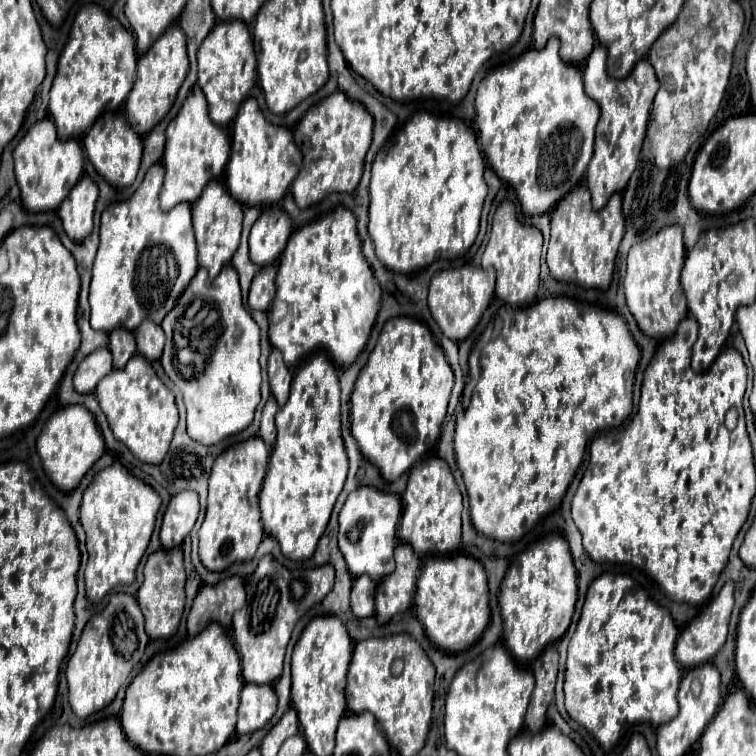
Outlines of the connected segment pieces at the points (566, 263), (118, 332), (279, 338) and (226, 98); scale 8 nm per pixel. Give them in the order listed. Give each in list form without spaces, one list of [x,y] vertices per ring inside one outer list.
[[[584,185],[570,191],[552,211],[552,237],[548,243],[548,267],[556,281],[572,281],[584,289],[608,289],[614,275],[614,259],[624,235],[622,197],[614,193],[602,211],[590,207]]]
[[[116,327],[116,329],[110,333],[108,349],[110,349],[110,353],[112,353],[114,367],[116,367],[116,369],[126,367],[128,359],[136,353],[134,333],[132,333],[132,331],[126,331],[124,327]]]
[[[336,207],[332,213],[294,231],[278,265],[276,301],[282,301],[288,311],[278,321],[274,319],[272,311],[268,311],[268,319],[270,319],[268,337],[272,347],[282,351],[284,363],[290,369],[300,361],[300,357],[306,351],[314,347],[328,349],[330,357],[336,361],[338,367],[350,367],[356,361],[356,357],[360,355],[360,351],[364,349],[370,337],[372,325],[380,309],[380,287],[370,271],[370,265],[362,255],[362,245],[356,233],[356,219],[350,209]]]
[[[240,19],[218,21],[214,25],[214,31],[210,31],[202,47],[198,49],[198,87],[208,99],[210,119],[220,127],[228,127],[234,121],[240,103],[250,95],[254,83],[256,53],[246,23],[242,23]]]

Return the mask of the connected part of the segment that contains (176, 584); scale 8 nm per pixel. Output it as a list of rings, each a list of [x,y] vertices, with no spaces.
[[[158,549],[148,557],[144,565],[144,583],[136,599],[144,613],[146,633],[150,635],[150,639],[168,639],[178,631],[178,623],[184,613],[184,599],[186,599],[184,583],[186,583],[186,573],[184,573],[180,549],[170,549],[170,551]]]

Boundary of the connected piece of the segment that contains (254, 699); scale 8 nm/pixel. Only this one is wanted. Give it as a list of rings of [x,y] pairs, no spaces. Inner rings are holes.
[[[246,683],[242,689],[236,731],[240,735],[244,735],[244,733],[254,733],[254,731],[262,729],[276,713],[276,703],[278,703],[278,699],[276,699],[272,685],[254,687],[254,685]]]

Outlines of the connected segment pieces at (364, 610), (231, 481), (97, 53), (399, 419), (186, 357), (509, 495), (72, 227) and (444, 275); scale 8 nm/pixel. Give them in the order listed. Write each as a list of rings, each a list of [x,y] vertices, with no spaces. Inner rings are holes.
[[[368,575],[354,579],[352,595],[350,595],[350,609],[356,619],[366,619],[374,615],[374,591],[376,591],[376,583]]]
[[[252,437],[216,457],[208,480],[206,519],[200,527],[200,559],[208,571],[220,573],[232,563],[250,561],[264,537],[258,509],[258,491],[268,469],[270,451]]]
[[[86,5],[76,15],[70,39],[60,53],[58,73],[50,89],[50,117],[58,127],[58,139],[80,139],[106,109],[106,105],[120,105],[134,87],[136,75],[136,47],[134,37],[98,5]]]
[[[406,316],[385,324],[350,397],[350,431],[386,483],[394,483],[436,445],[452,385],[454,373],[426,324]]]
[[[226,265],[214,279],[208,277],[206,269],[198,269],[190,287],[182,293],[182,299],[178,299],[174,311],[170,311],[170,315],[162,321],[162,329],[166,333],[166,347],[160,361],[170,381],[184,395],[188,435],[202,445],[214,445],[244,431],[254,421],[254,411],[260,403],[260,327],[242,305],[236,269]]]
[[[546,297],[540,303],[534,303],[530,307],[522,309],[504,309],[494,321],[486,327],[486,331],[476,341],[472,353],[470,353],[470,379],[462,393],[462,403],[466,407],[464,415],[456,417],[456,435],[454,435],[454,447],[456,447],[456,461],[462,471],[462,479],[468,489],[470,497],[470,517],[472,525],[478,533],[502,541],[502,543],[514,543],[520,541],[526,531],[530,531],[544,515],[556,511],[568,491],[570,481],[576,475],[576,469],[580,467],[584,459],[586,445],[590,437],[602,429],[608,427],[620,427],[624,419],[632,411],[632,391],[634,391],[634,373],[640,361],[640,351],[628,331],[626,321],[614,313],[606,311],[594,305],[580,305],[566,297]]]
[[[82,177],[78,187],[70,191],[68,199],[60,205],[60,219],[64,231],[74,241],[84,241],[94,227],[94,207],[98,199],[98,187],[90,177]]]
[[[474,265],[446,269],[432,277],[430,293],[428,293],[428,307],[446,337],[458,343],[458,341],[464,341],[474,331],[482,313],[486,311],[486,307],[490,305],[494,297],[494,283],[496,283],[494,269],[482,269]]]

